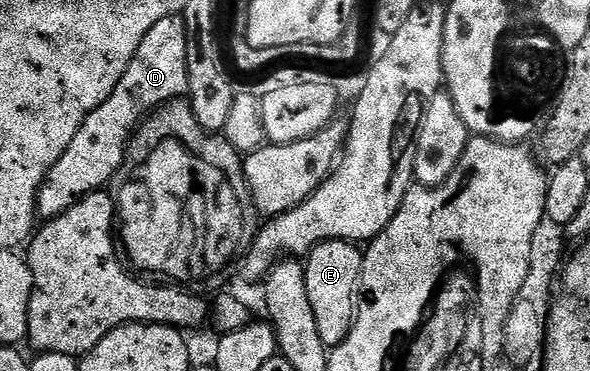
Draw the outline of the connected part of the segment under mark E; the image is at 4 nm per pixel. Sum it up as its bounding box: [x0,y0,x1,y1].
[305,242,363,348]

